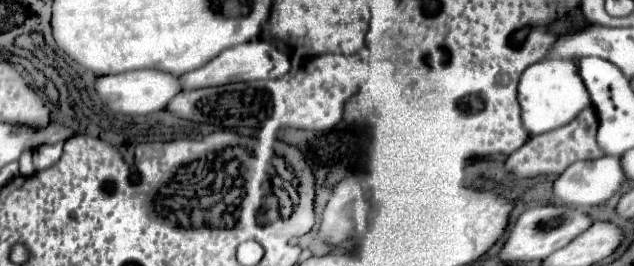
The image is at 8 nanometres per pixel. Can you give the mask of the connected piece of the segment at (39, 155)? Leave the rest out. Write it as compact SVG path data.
M64 142L38 146L36 152L34 152L34 156L32 156L34 168L36 170L44 170L44 168L50 168L52 164L56 164L60 160L60 156L62 156L62 146L64 146Z

